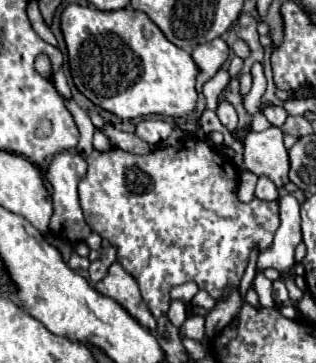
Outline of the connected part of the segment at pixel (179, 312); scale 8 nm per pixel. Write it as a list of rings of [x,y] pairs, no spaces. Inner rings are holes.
[[[171,300],[169,312],[167,312],[167,320],[169,320],[173,326],[179,328],[179,326],[187,320],[187,304],[181,302],[181,300]]]

